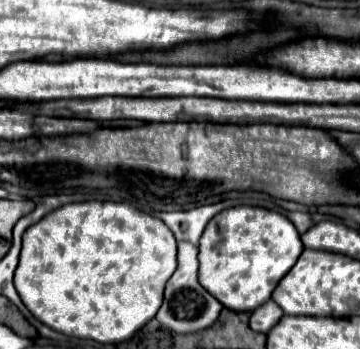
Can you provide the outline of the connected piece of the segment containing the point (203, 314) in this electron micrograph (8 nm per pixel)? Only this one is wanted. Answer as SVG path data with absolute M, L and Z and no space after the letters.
M179 241L177 243L177 269L175 269L175 273L171 275L171 279L165 285L165 299L163 299L161 309L157 311L157 319L171 331L191 333L191 331L207 329L217 321L217 317L219 317L219 313L223 309L223 305L199 285L197 267L199 267L199 263L197 263L197 247L187 245L187 241Z

